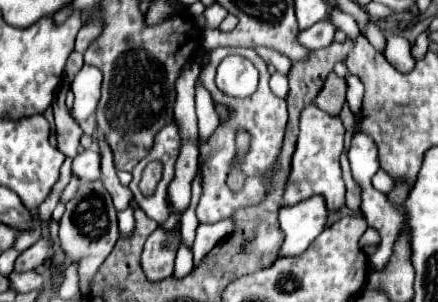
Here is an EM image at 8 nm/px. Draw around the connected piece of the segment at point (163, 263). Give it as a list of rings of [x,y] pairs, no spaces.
[[[157,228],[147,238],[141,254],[141,264],[149,280],[163,280],[171,276],[179,242],[181,242],[181,232],[163,230],[163,228]]]

